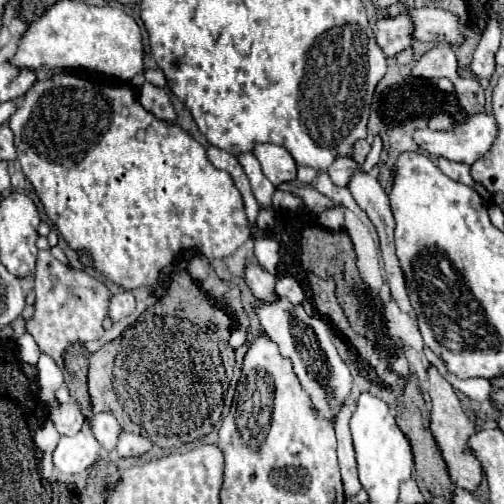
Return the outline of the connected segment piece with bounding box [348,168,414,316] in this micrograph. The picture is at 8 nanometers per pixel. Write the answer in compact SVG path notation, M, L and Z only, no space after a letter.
M356 168L356 172L352 174L350 182L348 182L348 188L356 200L356 204L368 214L370 222L376 226L378 230L378 236L380 236L380 250L382 250L382 262L384 262L384 270L386 270L386 276L388 276L388 284L390 284L390 290L392 290L392 296L398 304L398 308L402 312L408 312L414 316L414 308L410 306L410 300L406 296L406 286L404 286L404 276L402 276L402 270L400 270L400 264L398 264L398 258L394 254L394 218L392 218L392 212L390 212L390 202L388 202L388 196L386 192L382 190L380 182L370 176L368 172L364 172L362 168Z

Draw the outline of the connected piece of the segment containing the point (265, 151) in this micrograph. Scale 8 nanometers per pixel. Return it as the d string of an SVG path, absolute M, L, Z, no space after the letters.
M258 144L252 154L258 158L264 176L274 184L296 180L296 162L284 146L276 144Z

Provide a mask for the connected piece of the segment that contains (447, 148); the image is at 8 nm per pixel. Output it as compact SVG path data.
M484 112L472 114L466 122L454 126L454 130L450 130L450 132L434 132L430 128L420 128L420 130L414 130L414 134L412 134L414 142L422 150L426 150L428 154L432 154L432 156L444 156L448 160L464 162L464 164L474 164L474 160L482 158L490 150L490 146L494 144L496 136L498 136L496 118L494 118L494 114L484 114Z

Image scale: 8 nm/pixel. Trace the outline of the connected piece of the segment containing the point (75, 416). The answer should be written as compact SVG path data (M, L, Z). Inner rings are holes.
M68 402L68 404L60 404L54 412L52 412L52 422L56 426L56 430L60 434L66 434L66 436L72 436L76 432L82 430L84 426L84 416L78 408L76 402Z

